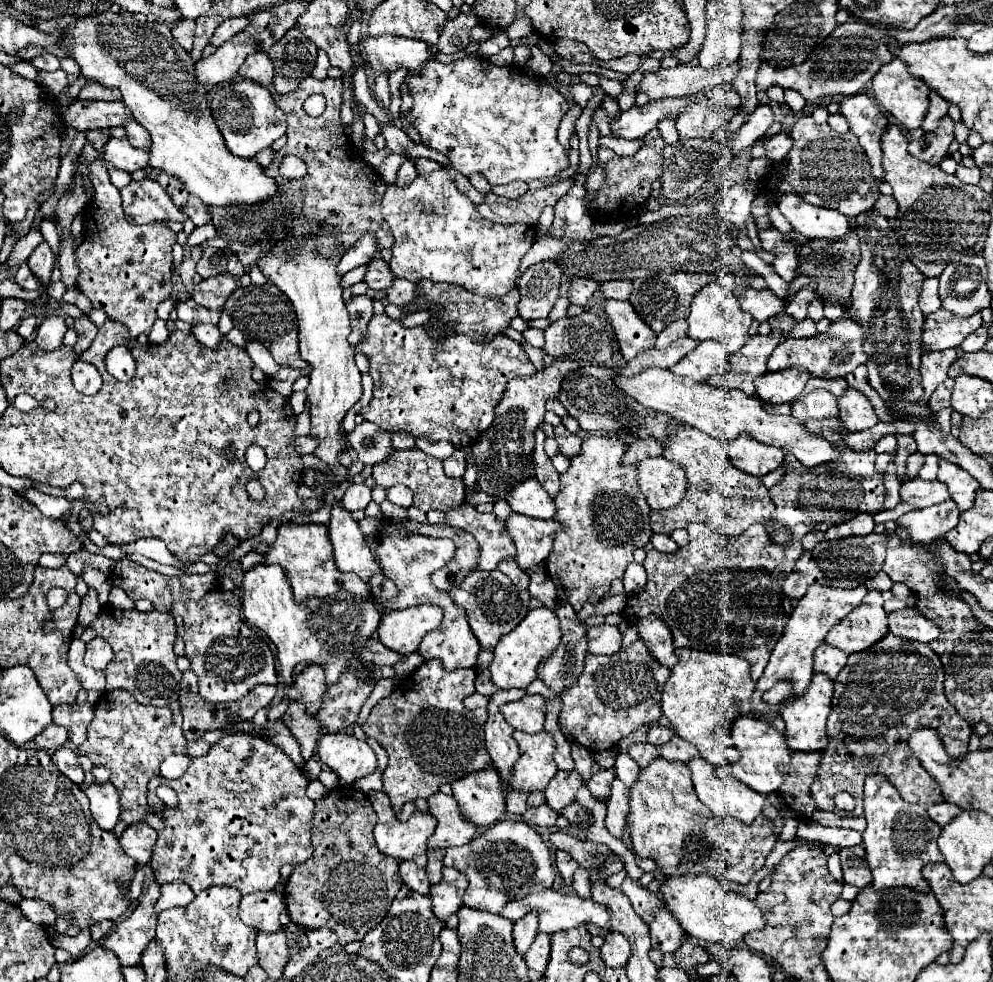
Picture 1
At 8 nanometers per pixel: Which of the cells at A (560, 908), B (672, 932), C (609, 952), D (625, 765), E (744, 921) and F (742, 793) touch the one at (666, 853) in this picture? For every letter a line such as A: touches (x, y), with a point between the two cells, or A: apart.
A: apart
B: apart
C: apart
D: touches (638, 777)
E: touches (697, 873)
F: touches (696, 793)

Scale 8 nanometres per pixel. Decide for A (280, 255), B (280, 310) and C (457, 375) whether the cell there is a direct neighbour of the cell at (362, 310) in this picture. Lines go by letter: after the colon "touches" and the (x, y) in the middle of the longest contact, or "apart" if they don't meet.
A: touches (350, 327)
B: apart
C: touches (366, 333)

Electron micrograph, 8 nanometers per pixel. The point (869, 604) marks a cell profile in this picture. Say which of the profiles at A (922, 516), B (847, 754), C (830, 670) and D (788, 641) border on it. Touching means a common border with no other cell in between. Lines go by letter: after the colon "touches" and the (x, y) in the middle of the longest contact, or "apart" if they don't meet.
A: apart
B: touches (868, 648)
C: touches (836, 648)
D: touches (846, 615)

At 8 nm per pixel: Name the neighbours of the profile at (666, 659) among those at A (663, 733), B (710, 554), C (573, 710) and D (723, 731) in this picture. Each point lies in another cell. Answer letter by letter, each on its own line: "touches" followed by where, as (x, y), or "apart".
A: apart
B: touches (664, 624)
C: touches (651, 654)
D: touches (676, 658)

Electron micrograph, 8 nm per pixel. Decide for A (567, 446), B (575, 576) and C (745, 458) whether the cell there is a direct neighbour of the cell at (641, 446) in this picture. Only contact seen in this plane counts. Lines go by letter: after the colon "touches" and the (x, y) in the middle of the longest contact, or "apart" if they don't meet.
A: apart
B: touches (625, 464)
C: apart

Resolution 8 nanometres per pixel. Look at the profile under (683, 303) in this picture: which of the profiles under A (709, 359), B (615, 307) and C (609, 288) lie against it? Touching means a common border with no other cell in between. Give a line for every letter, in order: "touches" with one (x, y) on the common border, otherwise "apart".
A: apart
B: touches (642, 318)
C: touches (632, 290)

